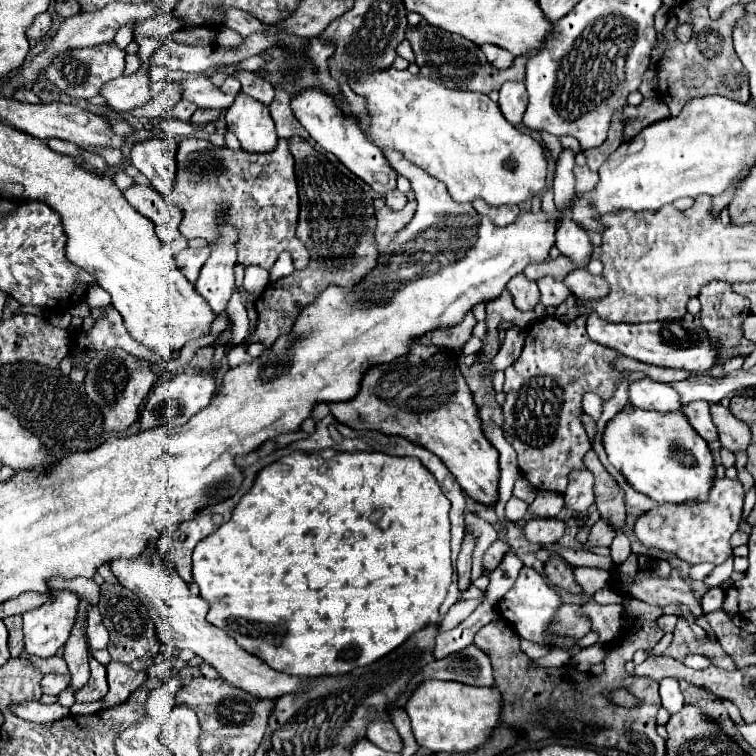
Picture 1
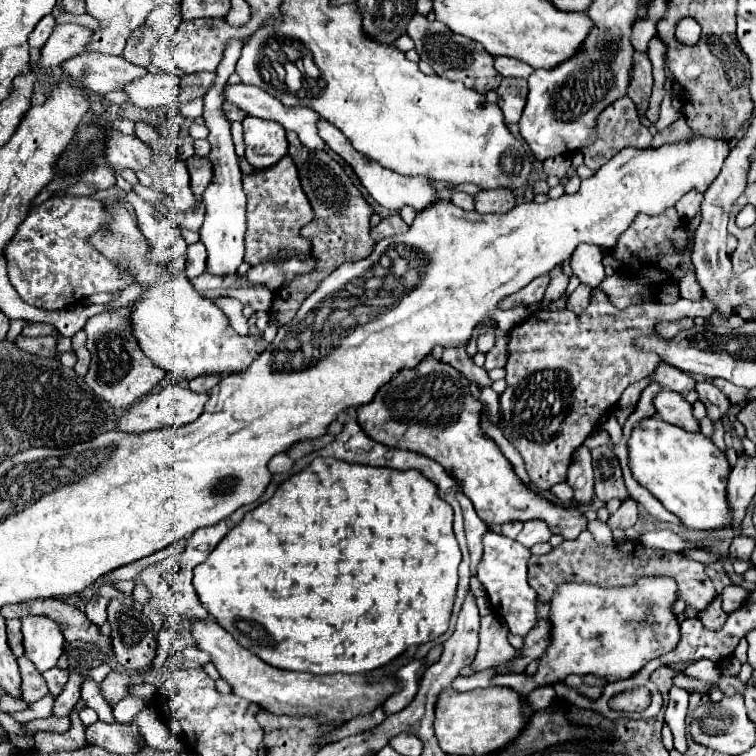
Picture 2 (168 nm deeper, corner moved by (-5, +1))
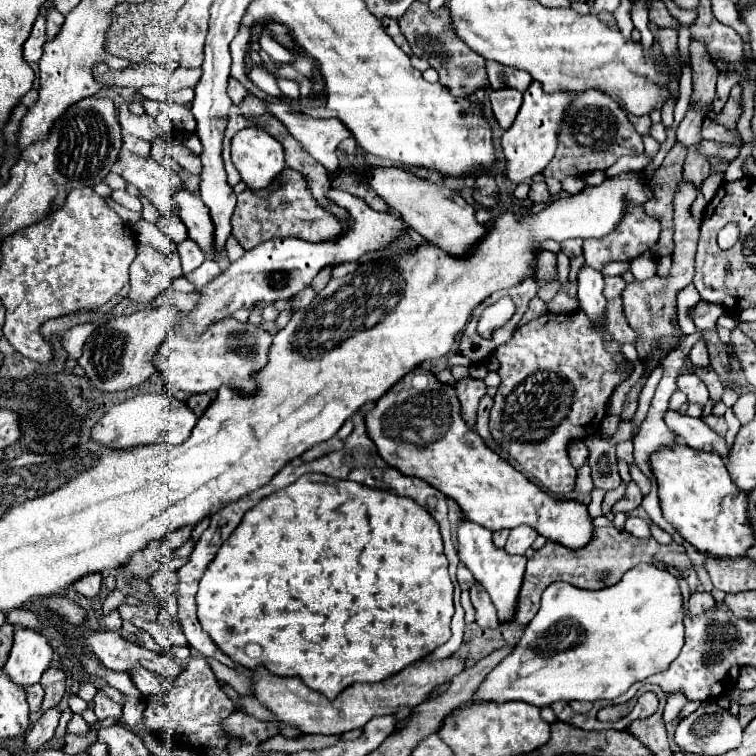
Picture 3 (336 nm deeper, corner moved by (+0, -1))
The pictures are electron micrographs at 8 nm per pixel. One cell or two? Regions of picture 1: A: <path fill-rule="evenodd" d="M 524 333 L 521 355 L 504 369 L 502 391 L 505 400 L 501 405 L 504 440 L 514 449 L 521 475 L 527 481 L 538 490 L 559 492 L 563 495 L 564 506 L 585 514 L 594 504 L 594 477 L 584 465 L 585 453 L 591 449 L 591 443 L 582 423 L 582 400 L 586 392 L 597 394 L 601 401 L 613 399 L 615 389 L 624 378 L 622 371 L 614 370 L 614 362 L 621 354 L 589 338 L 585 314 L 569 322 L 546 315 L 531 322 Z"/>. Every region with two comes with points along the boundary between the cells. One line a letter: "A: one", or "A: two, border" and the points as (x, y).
A: two, border (585, 469), (574, 468), (568, 474), (568, 481), (562, 494)

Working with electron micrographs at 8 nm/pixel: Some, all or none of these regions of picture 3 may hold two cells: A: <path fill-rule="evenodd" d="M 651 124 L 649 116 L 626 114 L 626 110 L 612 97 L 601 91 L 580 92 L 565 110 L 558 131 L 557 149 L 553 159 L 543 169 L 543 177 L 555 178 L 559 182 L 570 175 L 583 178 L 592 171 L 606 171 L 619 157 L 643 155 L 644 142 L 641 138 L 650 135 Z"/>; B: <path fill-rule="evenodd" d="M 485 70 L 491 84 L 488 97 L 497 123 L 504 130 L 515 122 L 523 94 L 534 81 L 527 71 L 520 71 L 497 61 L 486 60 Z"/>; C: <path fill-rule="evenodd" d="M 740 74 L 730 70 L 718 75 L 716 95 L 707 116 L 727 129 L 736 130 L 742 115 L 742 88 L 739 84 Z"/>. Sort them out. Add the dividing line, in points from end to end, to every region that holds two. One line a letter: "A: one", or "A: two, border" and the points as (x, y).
A: two, border (628, 114), (628, 120), (642, 135)
B: two, border (490, 90), (508, 87), (515, 88), (523, 93)
C: two, border (737, 84), (730, 90), (720, 112), (715, 113), (711, 110)

